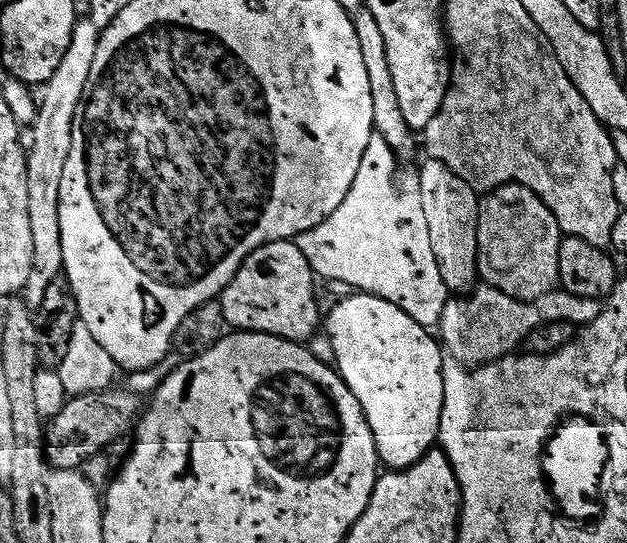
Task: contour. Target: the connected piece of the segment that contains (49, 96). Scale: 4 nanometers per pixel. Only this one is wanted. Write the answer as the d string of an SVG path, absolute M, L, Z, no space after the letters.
M83 17L73 29L73 41L57 65L57 73L48 83L42 84L39 112L31 131L31 143L26 148L29 173L29 222L33 229L33 273L29 273L29 285L21 292L28 307L37 309L49 284L63 274L61 253L61 176L65 173L65 161L69 159L69 145L73 143L73 117L77 117L77 105L85 93L89 81L89 69L93 69L93 57L97 57L97 45L101 32L90 17Z

